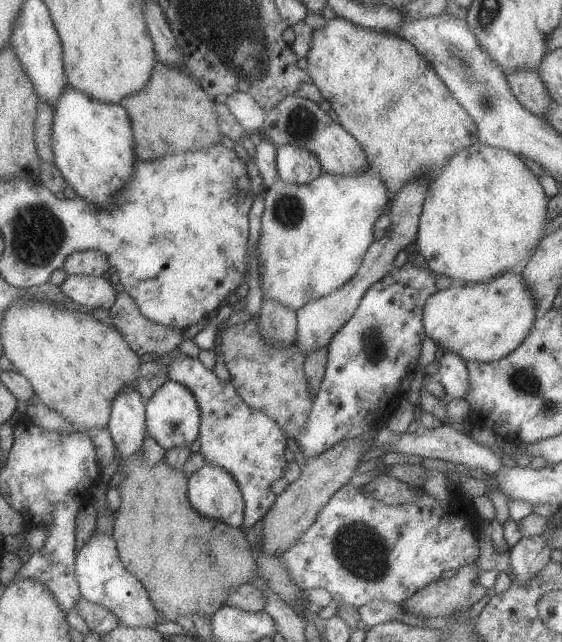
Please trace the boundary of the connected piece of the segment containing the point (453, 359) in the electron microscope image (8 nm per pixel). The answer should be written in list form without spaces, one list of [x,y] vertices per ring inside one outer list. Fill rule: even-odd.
[[[454,352],[439,353],[440,361],[438,380],[451,398],[465,399],[470,388],[469,370],[466,361]]]

